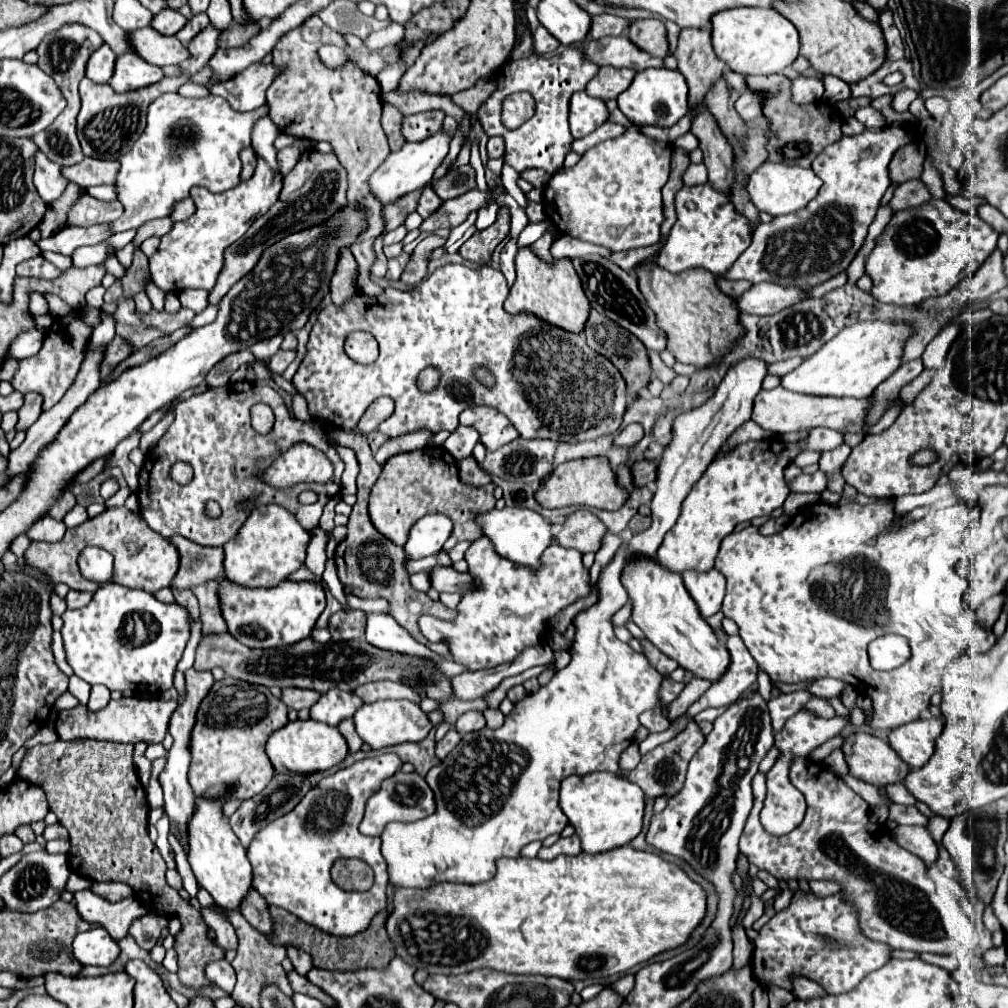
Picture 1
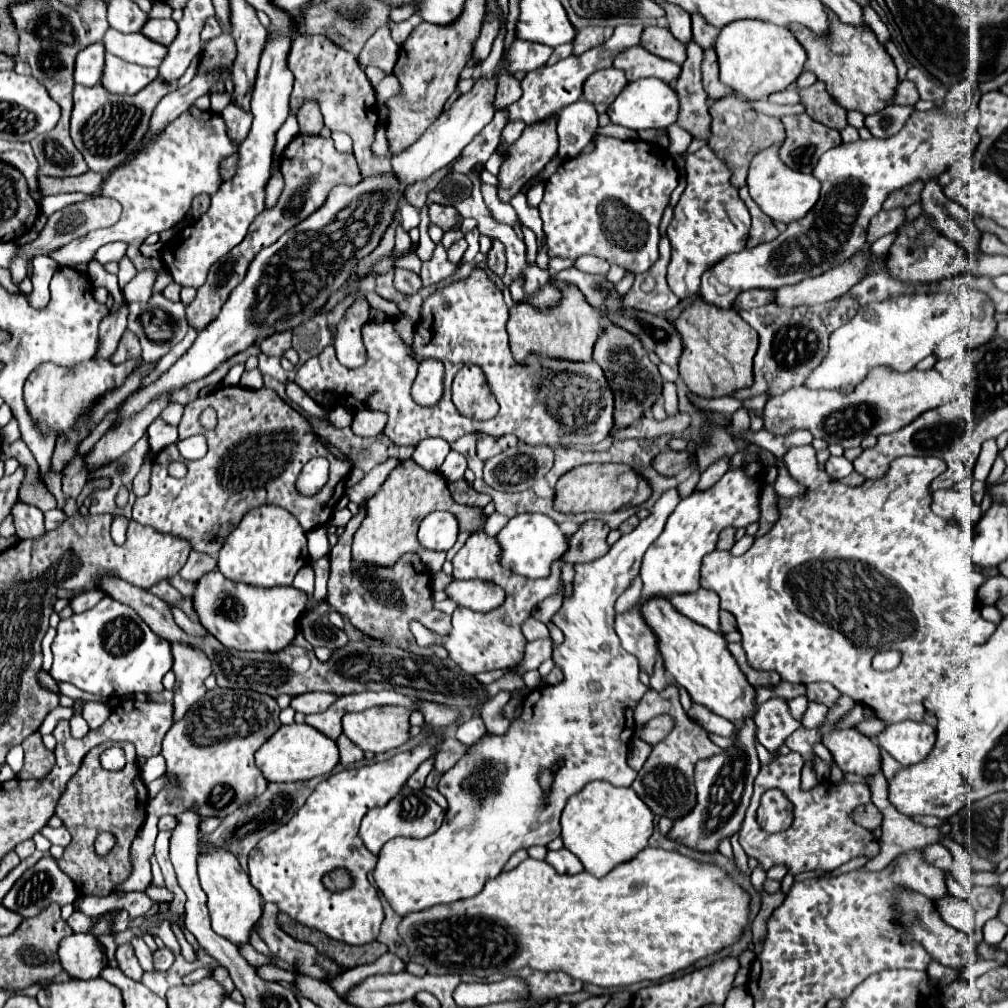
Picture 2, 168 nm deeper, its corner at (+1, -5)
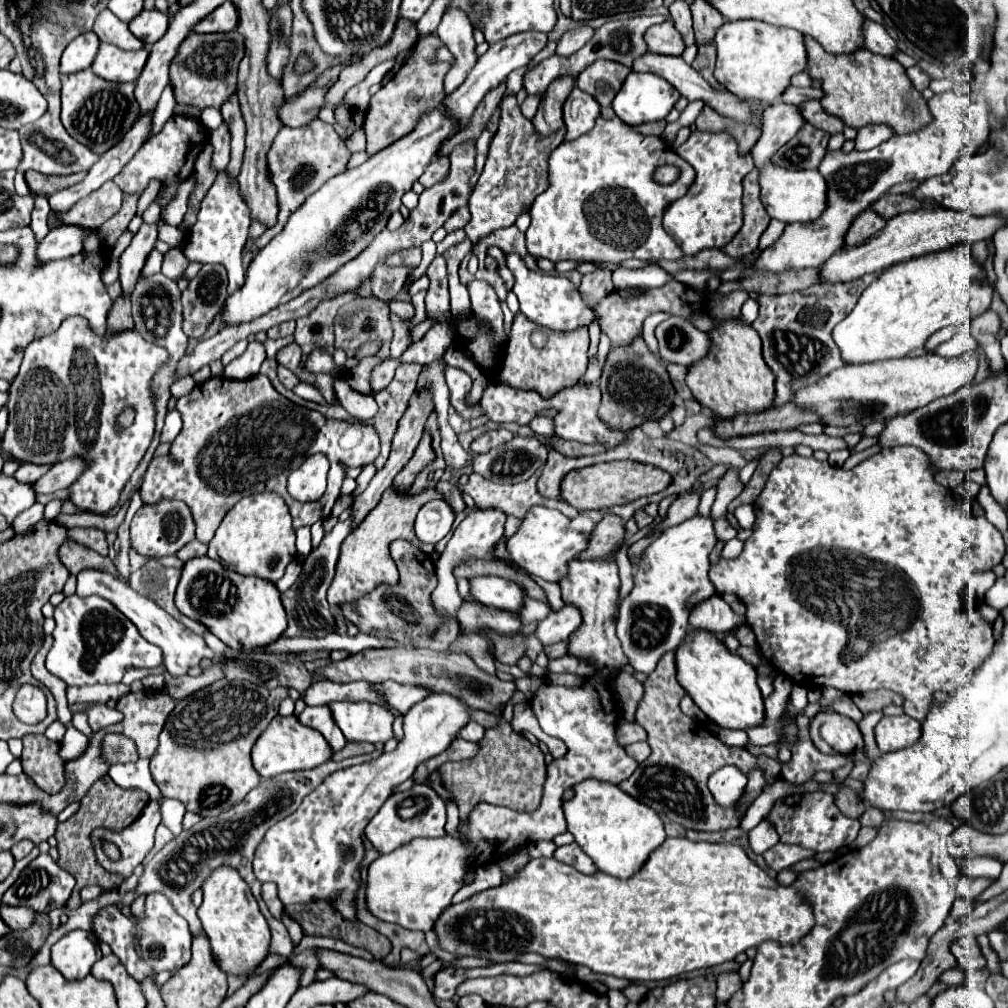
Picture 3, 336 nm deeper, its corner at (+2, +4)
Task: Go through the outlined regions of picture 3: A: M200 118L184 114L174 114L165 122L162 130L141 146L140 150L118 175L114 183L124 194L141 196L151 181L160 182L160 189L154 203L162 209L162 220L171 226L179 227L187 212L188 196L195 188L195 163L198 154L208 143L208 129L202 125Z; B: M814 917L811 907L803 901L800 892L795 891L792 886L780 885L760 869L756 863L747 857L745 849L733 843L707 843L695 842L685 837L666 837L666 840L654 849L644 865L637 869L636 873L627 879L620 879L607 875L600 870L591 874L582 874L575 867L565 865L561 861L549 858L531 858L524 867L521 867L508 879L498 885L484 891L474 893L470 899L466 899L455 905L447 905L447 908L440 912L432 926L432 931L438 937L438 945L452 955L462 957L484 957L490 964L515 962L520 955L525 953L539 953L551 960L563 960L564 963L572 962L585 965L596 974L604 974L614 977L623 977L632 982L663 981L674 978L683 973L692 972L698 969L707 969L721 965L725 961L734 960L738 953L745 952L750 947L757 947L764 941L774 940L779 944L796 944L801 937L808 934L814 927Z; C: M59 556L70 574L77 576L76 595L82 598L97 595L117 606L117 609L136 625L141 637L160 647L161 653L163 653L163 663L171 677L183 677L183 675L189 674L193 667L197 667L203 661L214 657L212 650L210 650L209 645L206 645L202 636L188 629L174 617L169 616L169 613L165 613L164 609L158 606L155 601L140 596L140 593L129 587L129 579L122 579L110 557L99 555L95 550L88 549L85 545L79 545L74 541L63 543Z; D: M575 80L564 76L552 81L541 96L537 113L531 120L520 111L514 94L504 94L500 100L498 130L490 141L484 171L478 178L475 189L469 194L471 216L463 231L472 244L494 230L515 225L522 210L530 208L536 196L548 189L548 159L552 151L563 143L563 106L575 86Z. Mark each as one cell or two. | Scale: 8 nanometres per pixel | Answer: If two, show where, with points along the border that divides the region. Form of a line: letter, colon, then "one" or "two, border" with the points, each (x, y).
A: two, border (194, 174), (192, 173), (176, 188), (175, 196), (165, 206), (162, 213)
B: one
C: two, border (77, 576), (86, 568), (94, 568), (109, 572), (128, 585)
D: two, border (531, 120), (532, 127), (540, 136), (550, 136), (558, 129), (564, 128)

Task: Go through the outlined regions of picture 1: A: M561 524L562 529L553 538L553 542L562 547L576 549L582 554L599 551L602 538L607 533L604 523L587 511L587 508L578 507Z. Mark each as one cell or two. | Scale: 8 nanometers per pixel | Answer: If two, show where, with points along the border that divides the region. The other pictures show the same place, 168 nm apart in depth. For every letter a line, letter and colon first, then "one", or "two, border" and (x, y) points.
A: one

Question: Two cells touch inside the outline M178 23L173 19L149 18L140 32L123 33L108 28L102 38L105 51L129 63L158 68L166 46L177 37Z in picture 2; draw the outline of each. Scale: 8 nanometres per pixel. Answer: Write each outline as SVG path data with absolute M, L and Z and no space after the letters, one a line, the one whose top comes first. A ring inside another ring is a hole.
M149 18L147 23L140 30L143 36L153 40L154 43L169 46L177 37L178 23L173 19L153 19Z
M113 27L105 32L102 44L106 52L140 66L158 68L166 55L165 46L154 43L141 32L123 33Z

